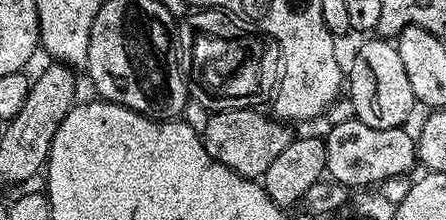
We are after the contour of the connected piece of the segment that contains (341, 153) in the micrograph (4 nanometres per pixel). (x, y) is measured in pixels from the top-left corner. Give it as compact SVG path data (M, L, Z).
M351 120L338 122L327 134L326 174L333 181L347 188L370 188L390 177L409 175L416 166L415 135L406 128L380 128L374 130L368 124Z

